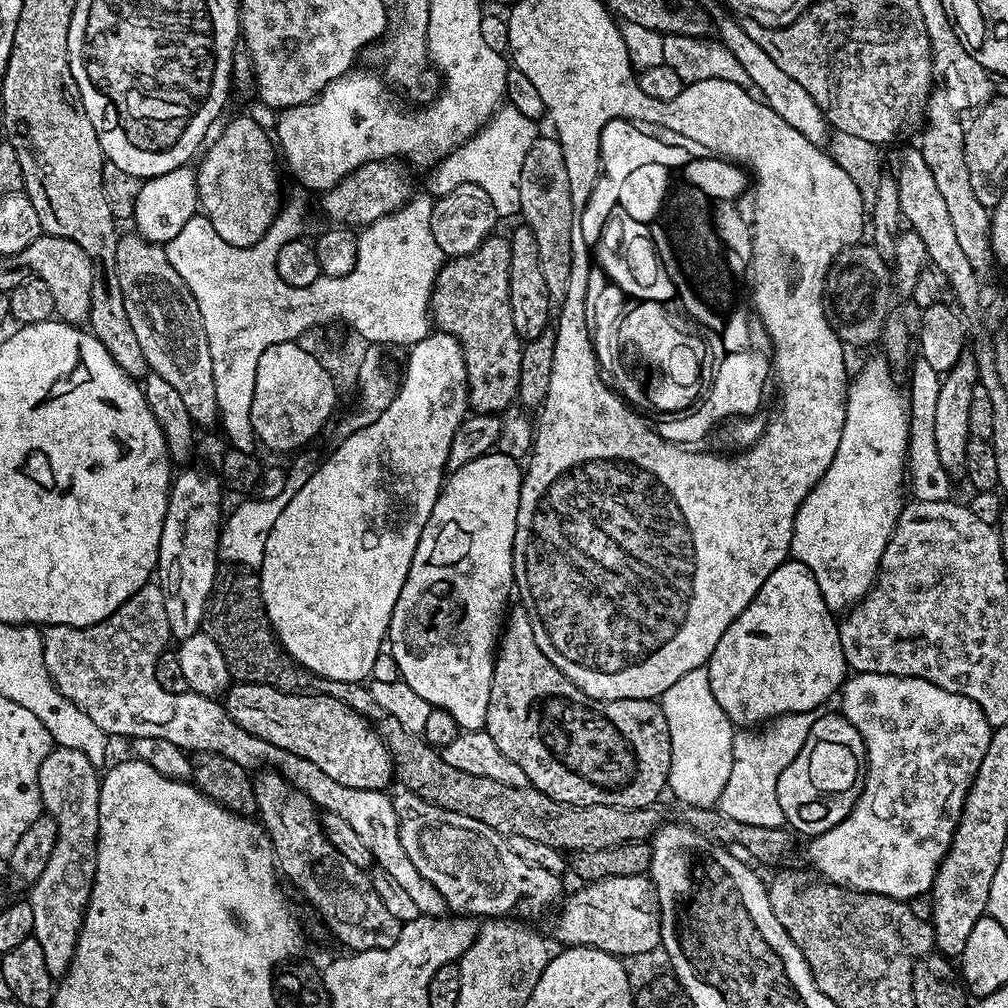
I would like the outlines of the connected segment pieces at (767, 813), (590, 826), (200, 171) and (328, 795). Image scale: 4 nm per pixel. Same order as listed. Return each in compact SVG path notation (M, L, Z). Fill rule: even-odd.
M793 713L777 717L767 725L766 736L760 744L735 747L730 778L727 779L726 789L720 795L718 805L719 811L727 817L753 826L781 828L785 825L776 790L782 770L786 770L792 761L784 760L784 718L796 720Z
M320 680L318 688L321 693L340 699L374 725L374 731L384 740L392 755L394 776L398 784L400 780L401 789L418 794L418 798L434 806L466 814L466 818L474 818L490 826L490 830L500 833L503 837L521 835L530 838L531 841L557 848L564 854L575 854L617 849L624 844L640 841L648 842L660 829L662 817L659 807L656 806L650 808L623 808L605 804L578 806L558 802L531 786L527 788L505 786L503 782L494 782L494 778L478 778L478 774L466 774L443 760L439 751L429 745L423 735L407 732L397 718L382 710L371 697L370 688L363 683Z
M236 116L221 130L220 137L212 145L210 144L207 145L208 153L206 148L199 157L200 166L195 169L199 207L214 226L218 238L222 238L235 248L251 248L266 235L281 207L280 184L276 181L278 156L274 151L273 137L269 133L268 136L264 133L263 126L254 117Z
M159 583L144 584L114 614L102 622L85 628L49 624L43 629L44 661L54 686L74 706L78 706L90 719L108 733L109 737L166 738L174 746L189 754L222 754L230 762L249 770L271 766L295 784L312 799L317 809L338 814L362 838L373 854L375 867L386 870L414 898L418 910L426 916L439 916L446 905L442 894L418 875L414 862L402 850L402 838L398 834L398 814L394 810L392 796L387 791L356 790L334 782L322 774L305 758L287 753L270 742L242 730L219 699L199 696L197 692L170 694L158 686L152 669L158 658L173 639L170 622L166 622L166 602L162 602Z

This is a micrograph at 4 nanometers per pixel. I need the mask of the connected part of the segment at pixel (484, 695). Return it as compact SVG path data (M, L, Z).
M493 450L488 453L487 456L479 456L474 458L474 462L466 462L466 466L455 469L445 479L444 486L440 490L440 497L438 502L434 502L434 510L430 514L430 518L426 522L426 526L422 530L420 535L420 541L418 542L418 550L414 550L414 558L410 562L410 570L406 574L406 582L402 586L402 594L398 594L398 602L394 606L394 614L390 618L390 626L388 627L388 634L386 637L387 643L392 644L392 656L396 659L396 668L398 671L399 679L408 683L410 688L419 695L419 697L424 698L426 702L432 705L433 708L441 708L442 710L448 712L454 722L457 723L457 726L465 732L479 732L484 728L484 723L486 722L486 710L490 706L490 682L492 681L492 665L494 663L494 657L496 655L496 649L498 647L498 641L502 635L502 629L506 623L506 613L509 611L510 603L508 604L508 595L513 595L514 592L514 577L512 574L512 551L514 550L514 530L516 529L516 523L518 522L518 502L520 501L520 482L522 479L522 468L517 461L512 460L510 457L507 457L506 454Z

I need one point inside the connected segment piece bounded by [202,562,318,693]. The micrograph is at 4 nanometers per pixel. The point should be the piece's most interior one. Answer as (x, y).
(235, 617)

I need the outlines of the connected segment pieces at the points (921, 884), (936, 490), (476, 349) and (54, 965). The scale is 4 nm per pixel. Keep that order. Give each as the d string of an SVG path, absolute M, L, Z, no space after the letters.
M858 672L845 679L839 700L839 711L862 734L868 759L864 789L854 810L838 826L811 837L808 856L827 883L851 888L853 892L882 894L905 902L923 892L931 893L936 871L948 853L986 746L990 746L993 725L970 698L942 690L942 686L917 676Z
M921 356L913 359L911 368L910 390L908 389L907 397L909 407L908 455L906 458L908 492L913 499L918 501L944 501L951 497L953 481L940 463L934 439L935 409L942 378L940 373Z
M493 234L465 256L451 257L442 267L432 291L430 320L439 331L450 334L464 352L468 371L468 407L473 413L503 413L517 399L518 370L522 366L522 341L514 330L514 314L510 314L510 246L500 234Z
M56 746L46 762L42 762L40 802L43 811L58 826L58 842L54 842L54 854L50 854L46 870L42 870L36 883L31 885L29 892L32 893L27 893L26 899L34 910L32 935L42 946L46 970L50 970L53 978L63 977L72 965L78 934L84 924L84 911L92 893L98 846L100 782L97 765L92 764L82 750Z

